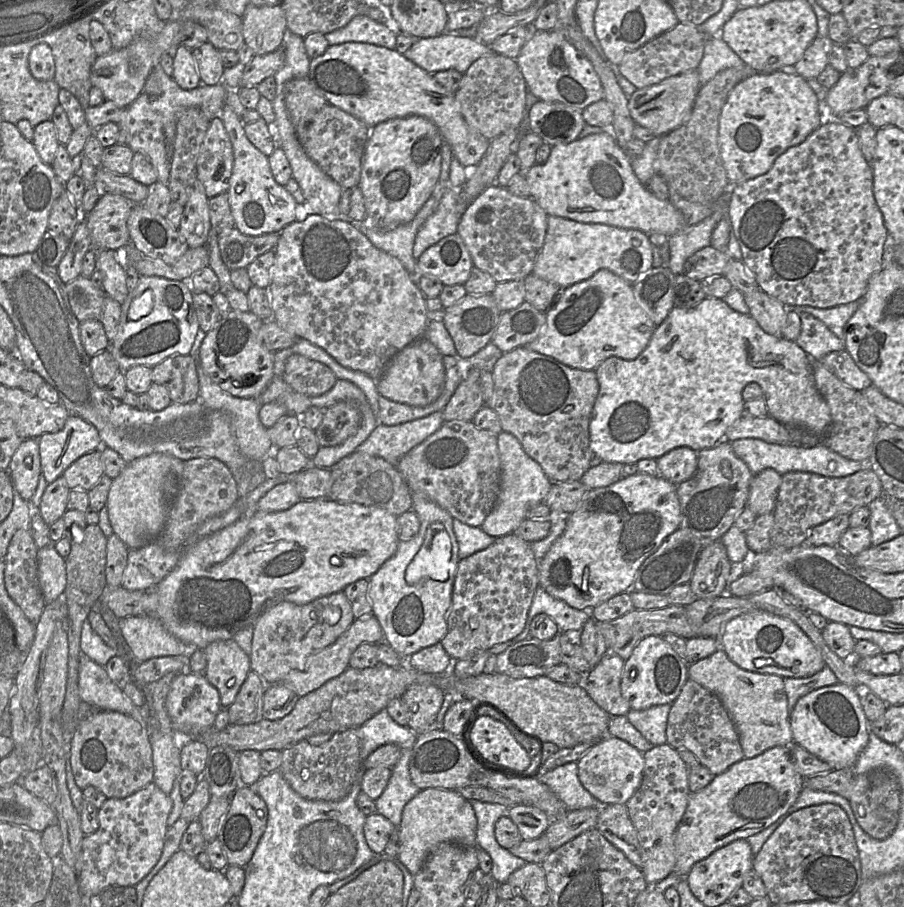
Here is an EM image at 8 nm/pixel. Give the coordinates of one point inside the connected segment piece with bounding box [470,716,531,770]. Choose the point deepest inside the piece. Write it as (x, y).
(491, 737)

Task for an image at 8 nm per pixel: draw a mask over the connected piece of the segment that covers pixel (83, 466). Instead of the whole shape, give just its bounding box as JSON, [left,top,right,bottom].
[63,449,105,491]

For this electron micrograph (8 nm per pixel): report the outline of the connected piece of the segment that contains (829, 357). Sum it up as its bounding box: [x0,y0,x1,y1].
[821,350,872,391]

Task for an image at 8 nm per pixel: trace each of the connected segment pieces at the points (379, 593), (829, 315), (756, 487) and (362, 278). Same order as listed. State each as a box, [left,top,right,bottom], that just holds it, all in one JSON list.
[[369,492,460,663],[786,300,860,345],[746,468,782,516],[268,214,426,381]]

